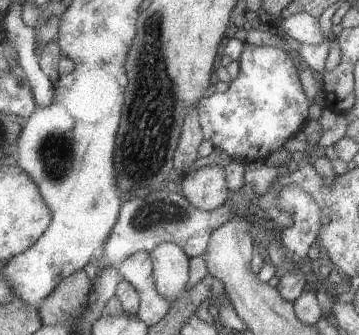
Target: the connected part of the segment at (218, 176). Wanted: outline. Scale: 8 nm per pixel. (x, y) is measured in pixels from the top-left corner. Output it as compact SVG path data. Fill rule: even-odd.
M205 167L183 179L183 197L199 211L215 211L231 201L225 169Z

